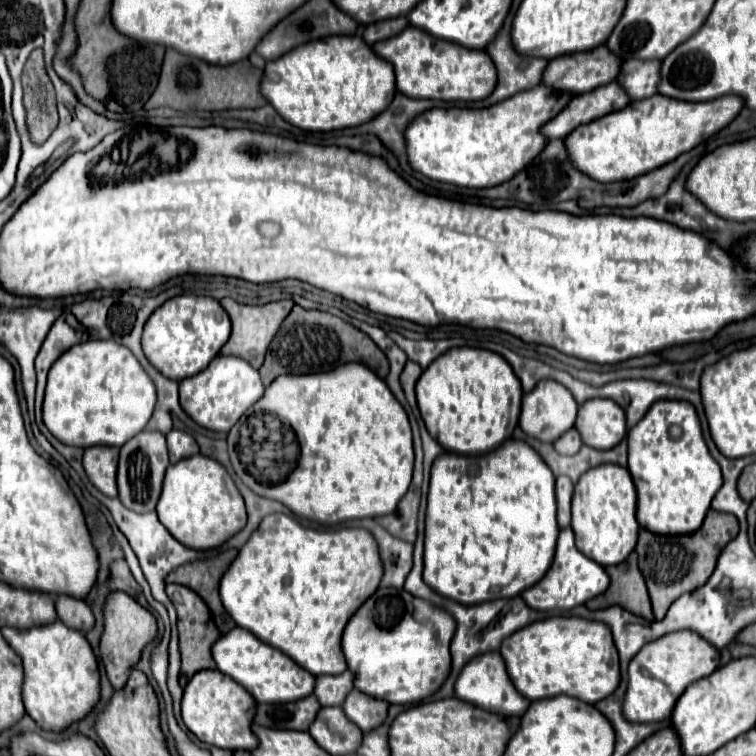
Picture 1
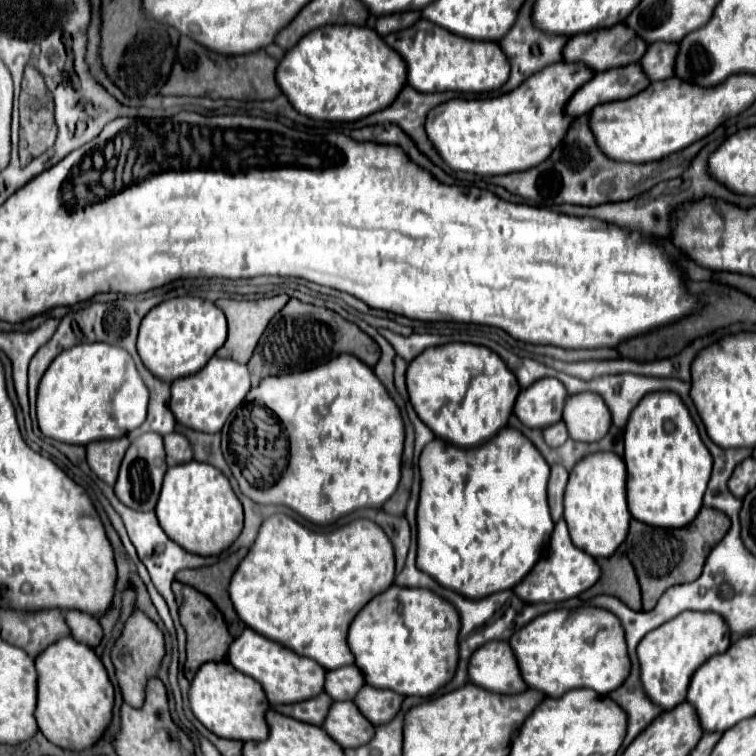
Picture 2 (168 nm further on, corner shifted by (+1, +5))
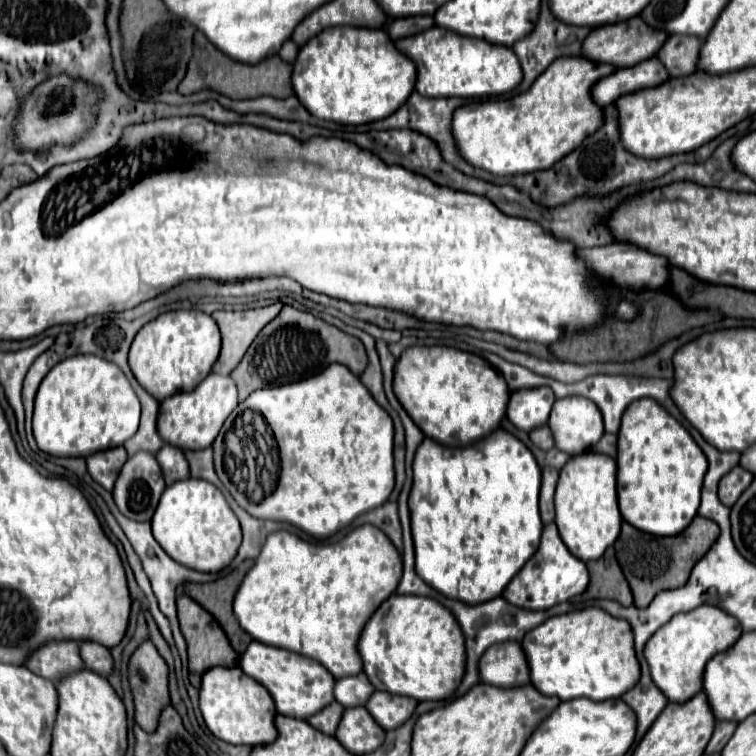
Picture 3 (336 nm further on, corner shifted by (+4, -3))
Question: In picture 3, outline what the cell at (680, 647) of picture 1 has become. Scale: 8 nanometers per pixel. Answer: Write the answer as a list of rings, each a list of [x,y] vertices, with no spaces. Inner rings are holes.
[[[703,605],[703,609],[695,609],[695,613],[679,613],[675,621],[669,621],[647,641],[645,659],[649,665],[649,673],[659,691],[667,697],[669,703],[685,703],[693,695],[701,691],[703,669],[707,661],[723,651],[727,651],[741,637],[739,623],[733,617],[727,617],[721,609],[711,609],[711,605]]]

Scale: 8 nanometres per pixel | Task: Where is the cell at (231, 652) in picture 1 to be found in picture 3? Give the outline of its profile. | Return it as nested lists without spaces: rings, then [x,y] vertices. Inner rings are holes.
[[[251,641],[245,653],[239,657],[239,667],[243,673],[259,681],[273,697],[277,713],[295,717],[295,719],[307,719],[311,713],[317,713],[323,705],[331,703],[331,689],[335,685],[333,675],[323,669],[317,661],[309,661],[303,655],[279,649],[279,647],[269,647],[259,641]]]

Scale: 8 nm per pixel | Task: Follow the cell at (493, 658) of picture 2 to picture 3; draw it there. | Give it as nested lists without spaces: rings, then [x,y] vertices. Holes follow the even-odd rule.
[[[517,641],[491,645],[479,661],[479,677],[483,683],[511,689],[529,683],[529,669],[523,649]]]

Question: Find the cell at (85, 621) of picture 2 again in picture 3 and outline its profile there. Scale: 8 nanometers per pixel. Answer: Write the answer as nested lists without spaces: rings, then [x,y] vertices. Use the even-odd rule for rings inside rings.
[[[81,641],[79,643],[81,647],[81,659],[83,659],[83,665],[99,675],[107,675],[111,673],[113,669],[113,659],[111,659],[111,653],[107,647],[103,647],[101,643],[95,643],[95,641]]]

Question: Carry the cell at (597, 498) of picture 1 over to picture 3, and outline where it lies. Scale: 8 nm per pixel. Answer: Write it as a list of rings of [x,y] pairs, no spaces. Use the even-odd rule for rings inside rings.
[[[583,453],[571,459],[559,475],[555,491],[555,525],[567,549],[581,561],[603,557],[605,549],[615,543],[621,529],[621,513],[617,505],[617,463],[599,453]]]

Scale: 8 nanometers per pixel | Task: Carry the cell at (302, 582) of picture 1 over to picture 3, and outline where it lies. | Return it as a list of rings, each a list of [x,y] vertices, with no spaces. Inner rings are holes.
[[[361,525],[333,545],[313,545],[289,531],[275,531],[267,535],[255,565],[241,581],[235,593],[233,611],[239,625],[253,639],[309,657],[321,663],[335,679],[357,675],[363,667],[357,653],[359,633],[373,611],[397,589],[401,571],[403,563],[397,549],[387,535],[373,525]]]

